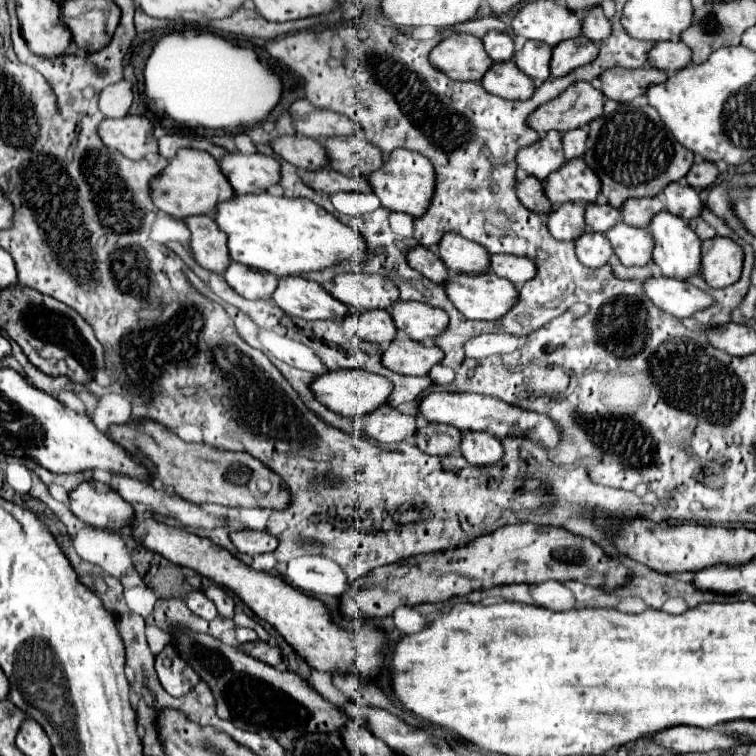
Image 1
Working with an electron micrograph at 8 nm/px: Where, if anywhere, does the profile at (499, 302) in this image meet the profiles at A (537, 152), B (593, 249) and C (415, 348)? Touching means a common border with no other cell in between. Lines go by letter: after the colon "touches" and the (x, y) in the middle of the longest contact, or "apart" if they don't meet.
A: apart
B: apart
C: apart

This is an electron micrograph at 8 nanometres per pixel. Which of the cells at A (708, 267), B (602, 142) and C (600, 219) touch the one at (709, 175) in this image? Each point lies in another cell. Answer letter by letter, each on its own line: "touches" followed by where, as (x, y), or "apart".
A: apart
B: touches (690, 167)
C: apart

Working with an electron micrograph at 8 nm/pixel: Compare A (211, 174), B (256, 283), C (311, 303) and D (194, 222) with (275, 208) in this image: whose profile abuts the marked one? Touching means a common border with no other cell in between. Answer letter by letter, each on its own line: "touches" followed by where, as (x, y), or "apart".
A: touches (222, 200)
B: touches (256, 268)
C: touches (290, 274)
D: touches (225, 238)

